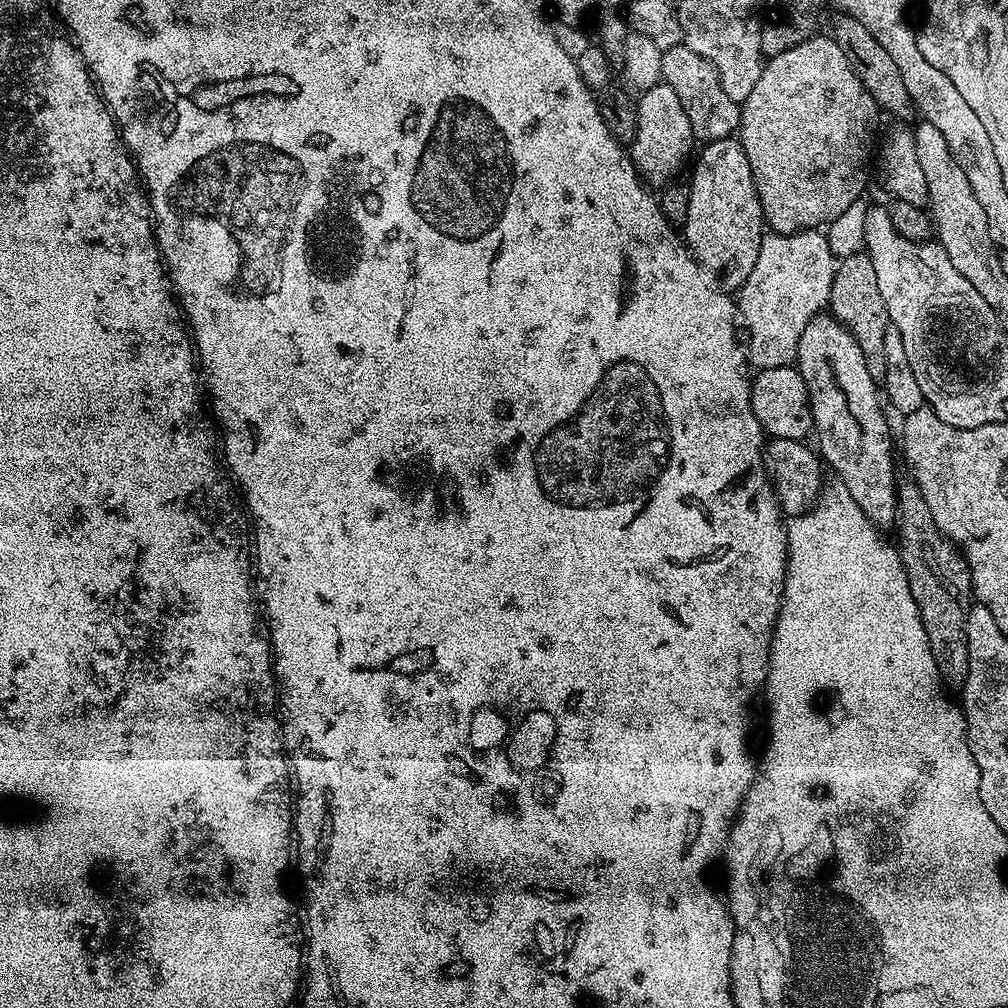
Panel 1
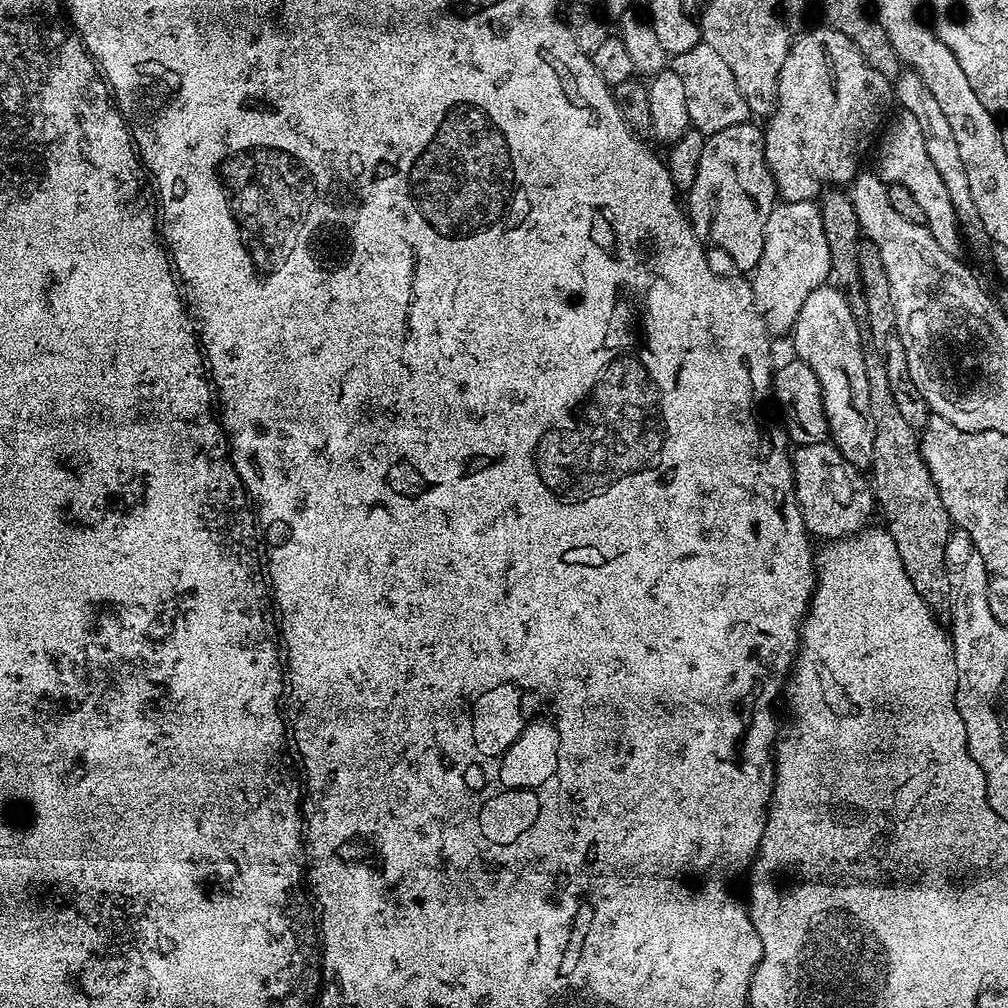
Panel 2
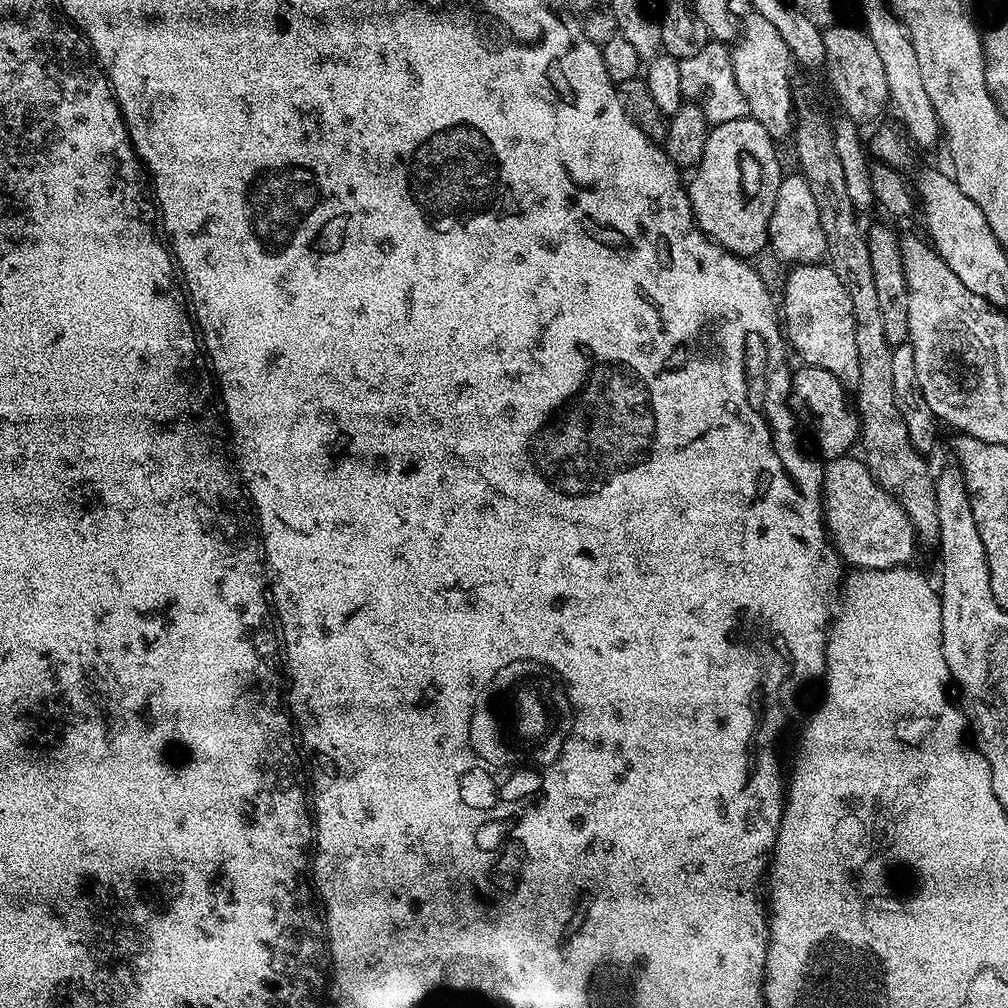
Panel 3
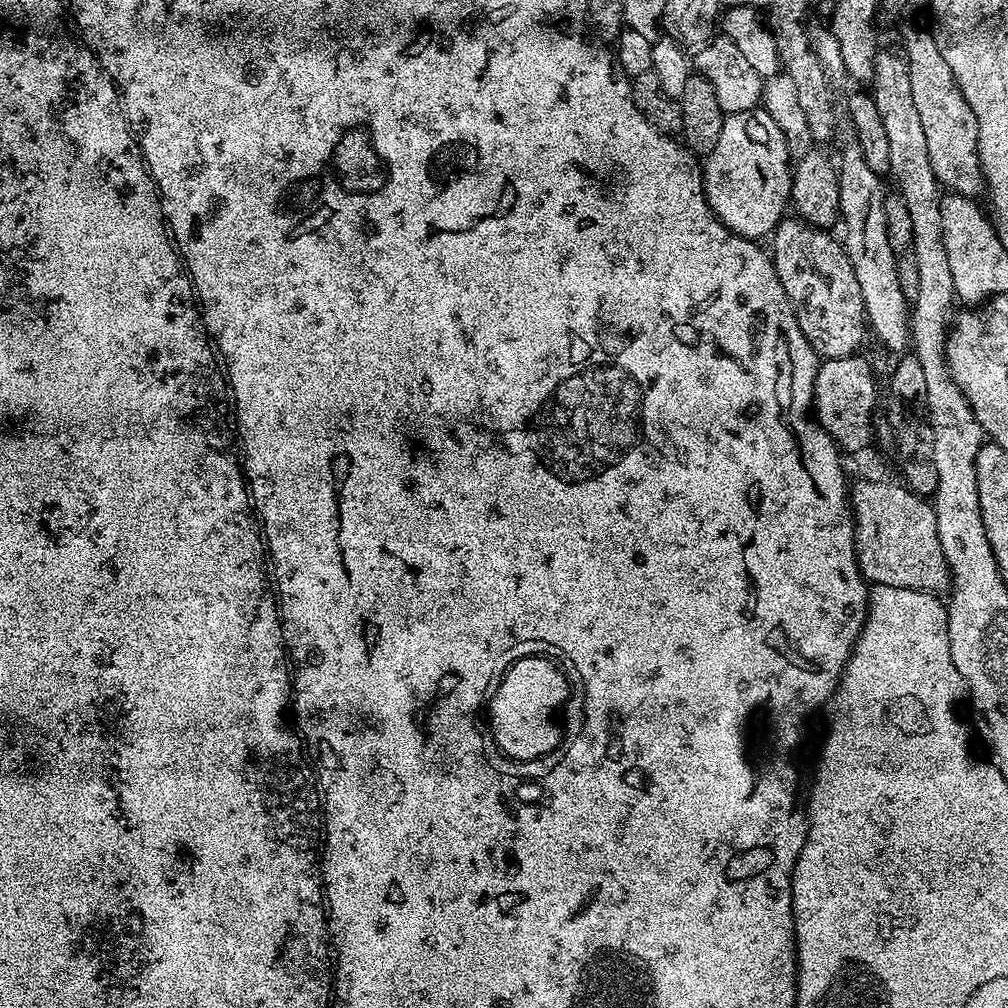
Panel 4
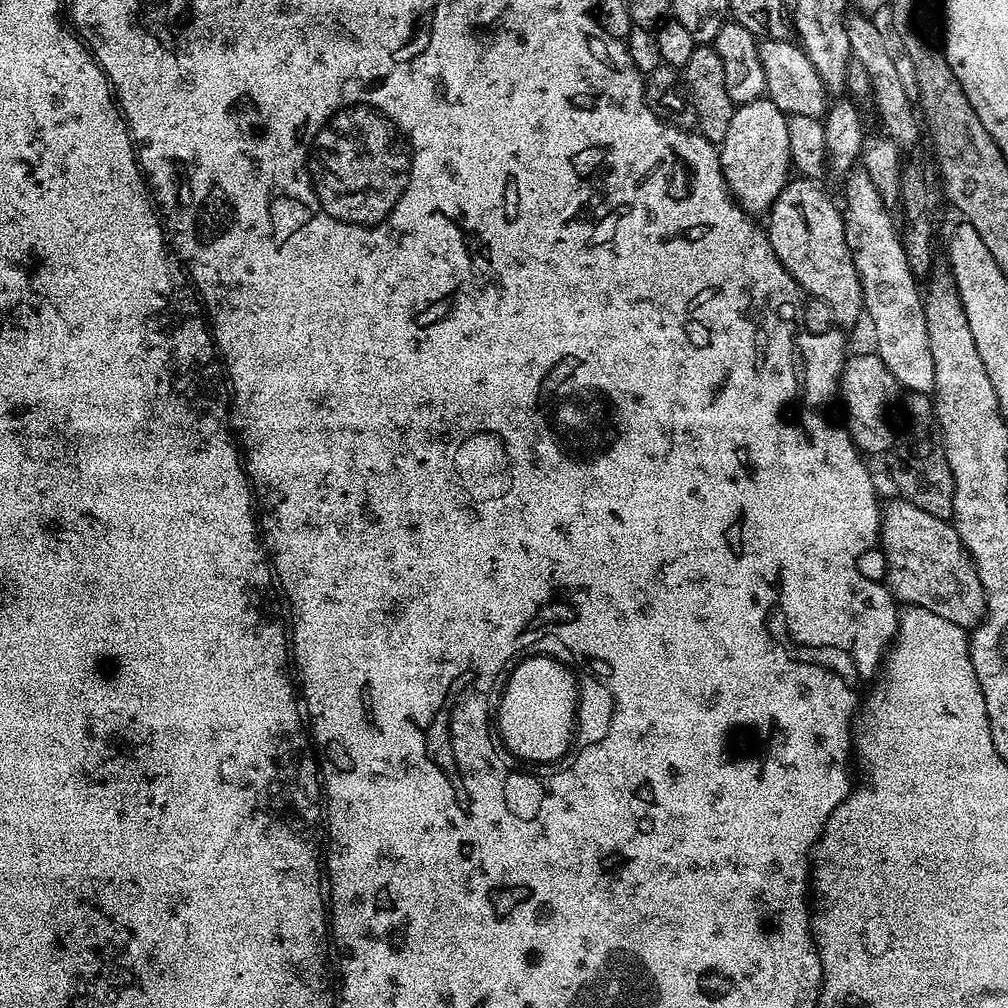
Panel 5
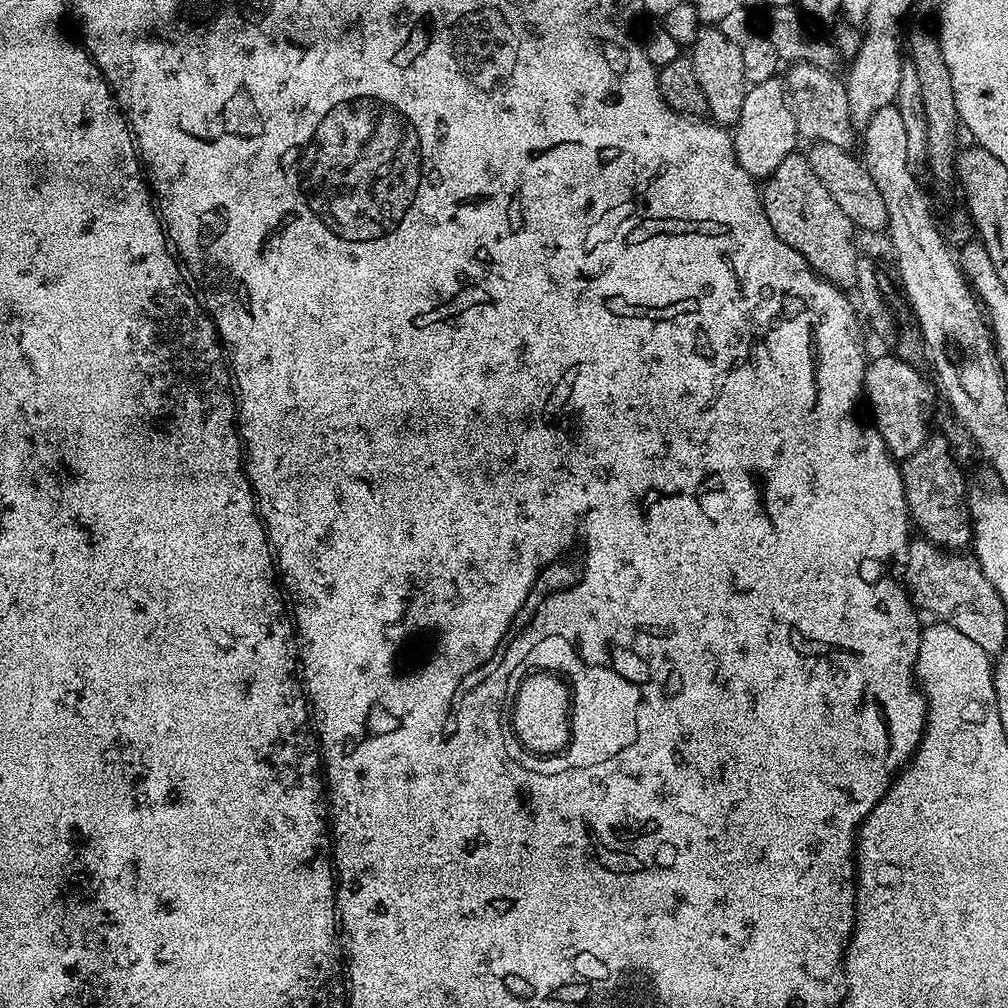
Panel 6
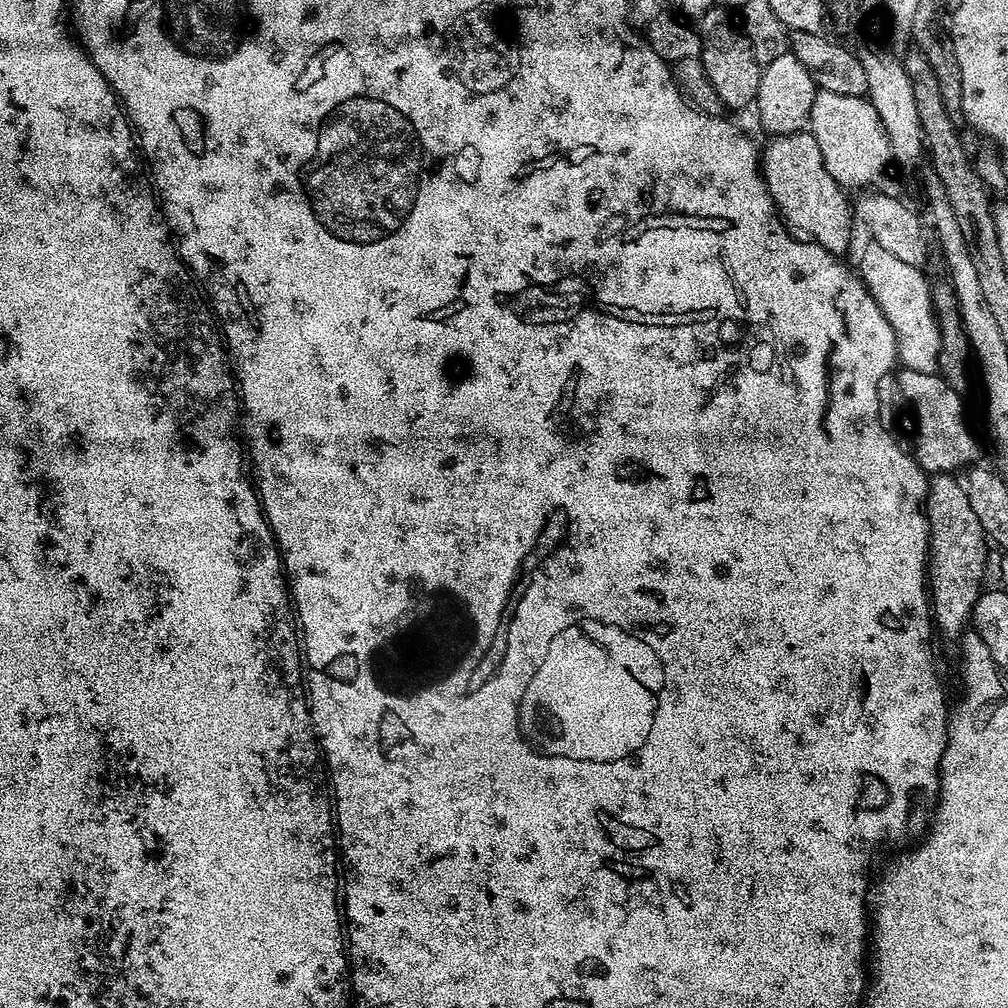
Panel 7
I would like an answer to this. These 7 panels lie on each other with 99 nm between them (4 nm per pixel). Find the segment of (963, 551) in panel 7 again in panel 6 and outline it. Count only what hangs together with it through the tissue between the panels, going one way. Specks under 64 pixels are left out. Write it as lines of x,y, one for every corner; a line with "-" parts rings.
929,435
922,447
903,460
899,470
908,514
911,523
920,527
919,535
945,550
967,549
972,542
972,516
968,513
970,487
964,481
965,469
952,456
945,436

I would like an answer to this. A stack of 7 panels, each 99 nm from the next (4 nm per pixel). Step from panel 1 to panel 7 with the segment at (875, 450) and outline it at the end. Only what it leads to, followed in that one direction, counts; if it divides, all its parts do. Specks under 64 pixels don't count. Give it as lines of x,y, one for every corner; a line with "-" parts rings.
811,131
790,132
785,136
772,136
769,144
762,148
762,171
764,181
780,219
784,221
786,230
795,240
811,242
837,254
852,244
852,224
854,228
854,208
847,200
845,189
840,187
835,178
826,170
822,162
822,150
818,150
818,142
812,137

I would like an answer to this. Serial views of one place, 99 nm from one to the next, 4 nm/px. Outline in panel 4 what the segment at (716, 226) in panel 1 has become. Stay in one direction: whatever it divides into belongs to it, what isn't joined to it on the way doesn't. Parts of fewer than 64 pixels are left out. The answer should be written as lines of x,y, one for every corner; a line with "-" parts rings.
763,106
725,115
722,134
718,134
714,150
708,152
702,164
702,187
710,210
734,235
760,242
763,236
768,238
775,233
790,208
792,168
786,138

